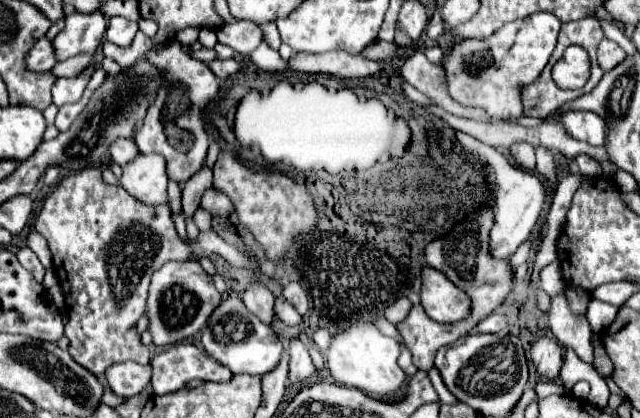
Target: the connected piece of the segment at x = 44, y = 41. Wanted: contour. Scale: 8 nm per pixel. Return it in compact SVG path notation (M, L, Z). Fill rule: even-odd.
M40 38L32 50L26 54L26 66L30 72L48 72L56 64L52 44L48 38Z

